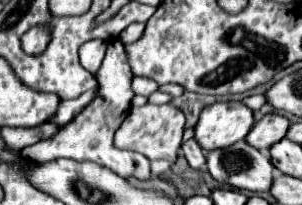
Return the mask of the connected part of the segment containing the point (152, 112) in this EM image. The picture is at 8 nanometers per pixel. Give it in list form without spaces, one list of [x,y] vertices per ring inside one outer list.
[[[145,104],[141,108],[133,108],[129,116],[125,118],[114,136],[114,145],[125,150],[135,150],[145,154],[149,160],[177,160],[177,150],[183,140],[183,130],[185,130],[185,116],[183,112],[173,106],[173,104]]]

